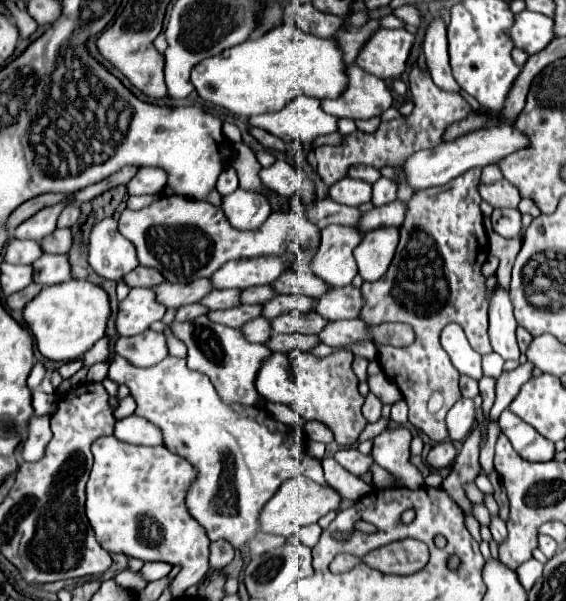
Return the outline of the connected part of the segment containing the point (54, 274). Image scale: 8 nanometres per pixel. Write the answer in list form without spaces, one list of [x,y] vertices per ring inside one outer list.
[[[44,254],[34,266],[34,282],[42,286],[62,284],[72,280],[72,266],[66,254]]]

